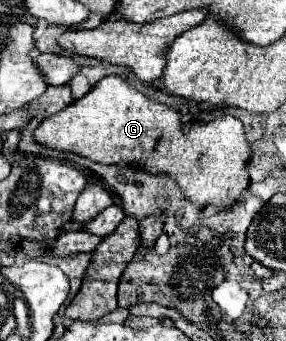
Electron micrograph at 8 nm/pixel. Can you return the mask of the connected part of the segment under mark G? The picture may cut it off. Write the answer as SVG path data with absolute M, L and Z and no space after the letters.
M108 75L98 85L94 85L82 99L70 103L60 113L46 117L42 121L42 125L36 129L36 139L38 139L38 143L42 143L46 147L78 153L88 159L100 161L100 163L124 161L124 163L140 165L148 173L170 173L172 179L176 179L178 185L182 187L182 193L196 205L202 205L202 207L216 205L218 209L232 205L236 201L236 197L250 183L246 165L252 157L252 147L246 139L242 121L232 115L224 115L224 117L218 117L208 123L196 123L196 125L192 125L190 131L184 131L184 123L180 117L182 117L182 113L178 109L174 109L172 105L160 103L160 101L150 99L144 93L136 91L124 75Z

